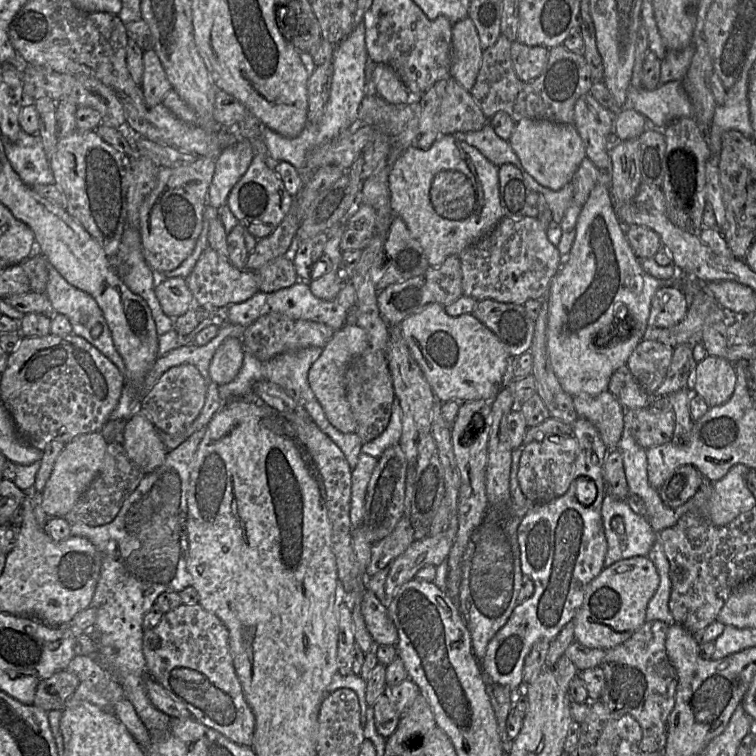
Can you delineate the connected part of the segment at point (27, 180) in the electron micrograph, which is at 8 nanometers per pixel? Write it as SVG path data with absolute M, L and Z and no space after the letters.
M21 130L16 142L3 139L3 147L7 160L23 183L28 186L54 183L49 160L37 134L28 135Z

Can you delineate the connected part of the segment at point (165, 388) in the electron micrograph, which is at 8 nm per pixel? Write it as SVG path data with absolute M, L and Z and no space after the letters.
M184 363L171 367L142 399L137 410L144 414L159 432L170 435L183 433L200 414L205 403L207 385L193 364Z

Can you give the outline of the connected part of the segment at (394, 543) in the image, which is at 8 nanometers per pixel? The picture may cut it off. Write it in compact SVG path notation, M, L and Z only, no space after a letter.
M403 515L394 530L381 541L372 545L370 562L366 568L366 575L371 577L386 568L414 541L414 528L409 517Z

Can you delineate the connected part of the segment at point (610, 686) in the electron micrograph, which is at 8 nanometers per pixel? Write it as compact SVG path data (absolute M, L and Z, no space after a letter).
M661 620L645 621L630 638L606 650L600 665L605 684L600 701L615 716L631 715L641 726L641 753L662 752L667 741L668 717L675 705L678 676L666 651L669 625Z

